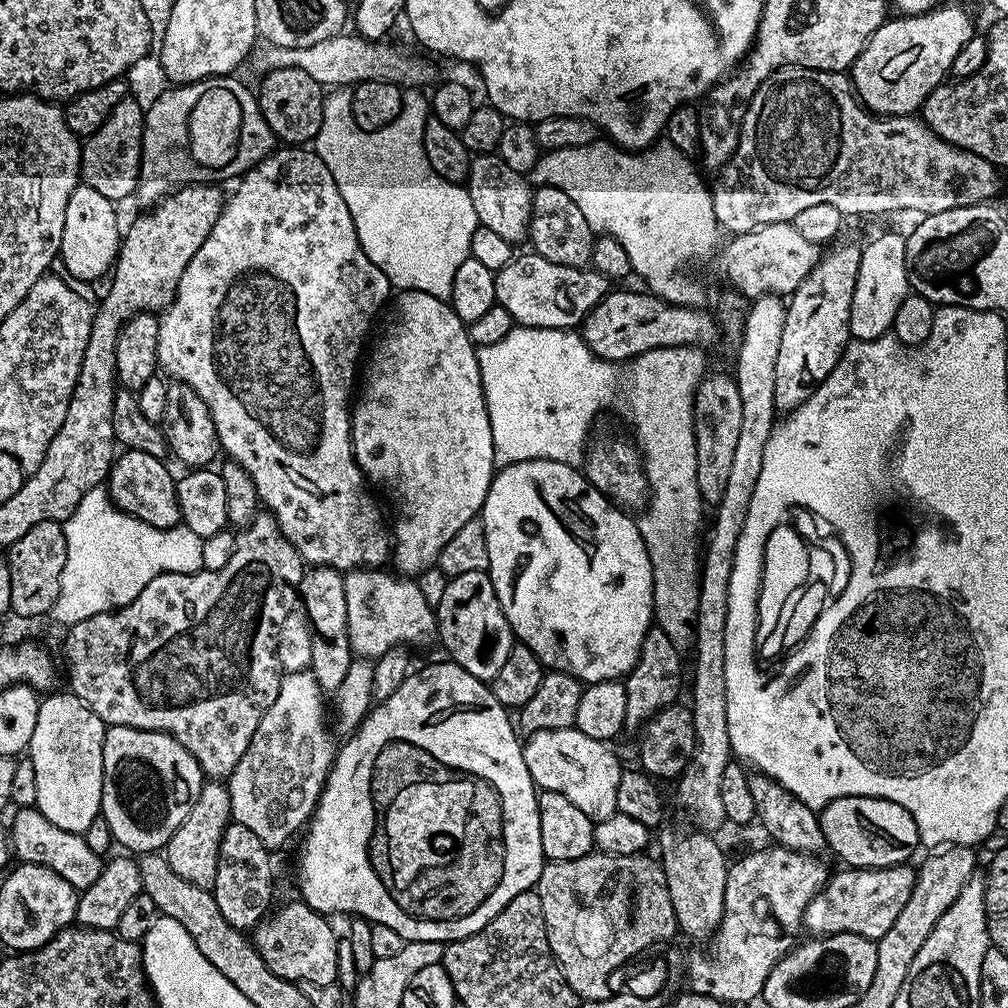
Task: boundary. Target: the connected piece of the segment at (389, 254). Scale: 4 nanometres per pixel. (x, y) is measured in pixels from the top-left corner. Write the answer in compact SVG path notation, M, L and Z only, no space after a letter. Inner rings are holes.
M333 87L324 97L322 126L314 141L314 151L326 162L342 198L354 218L354 230L358 230L358 242L366 250L366 258L386 274L393 289L422 290L434 294L434 298L451 301L454 273L462 262L470 259L470 238L480 226L474 212L470 194L464 184L446 182L430 166L424 153L424 127L430 119L430 100L420 90L404 92L404 105L393 124L373 132L364 132L354 122L352 113L352 88Z

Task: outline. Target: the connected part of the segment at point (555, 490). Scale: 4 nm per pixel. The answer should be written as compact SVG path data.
M527 460L500 468L493 475L492 484L484 499L482 519L486 530L486 550L490 550L488 576L494 582L494 594L498 594L498 602L506 614L512 627L512 635L519 643L530 646L540 659L545 669L553 672L565 672L578 678L585 685L594 682L606 682L627 677L638 662L642 642L649 628L653 627L654 617L654 578L650 554L646 550L646 542L640 533L639 523L631 520L625 509L616 507L612 501L605 498L591 482L585 478L579 467L553 460Z

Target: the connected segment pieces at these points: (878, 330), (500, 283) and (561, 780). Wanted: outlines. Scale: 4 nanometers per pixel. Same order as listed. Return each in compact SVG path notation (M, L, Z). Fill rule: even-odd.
M886 232L873 238L855 261L858 280L854 282L854 298L850 302L848 331L855 339L873 340L889 335L898 306L910 295L906 270L906 238L901 232Z
M535 254L517 255L496 273L496 302L511 314L517 325L526 328L575 329L610 291L610 281L588 268L558 266Z
M573 726L538 730L523 741L522 747L526 770L530 770L537 789L566 794L566 798L594 822L610 818L616 812L622 765L605 741L586 738L586 734Z

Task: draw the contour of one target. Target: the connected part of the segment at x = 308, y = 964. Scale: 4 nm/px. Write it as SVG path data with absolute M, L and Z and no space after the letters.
M295 899L282 905L280 909L277 907L256 925L254 943L258 954L264 959L266 966L274 970L274 974L287 980L318 982L321 986L337 983L338 933L332 929L332 924L328 921L331 919L325 913L315 912L303 899Z

